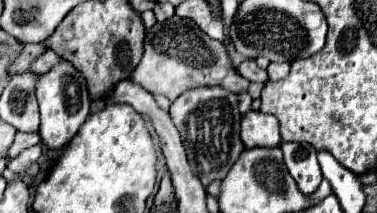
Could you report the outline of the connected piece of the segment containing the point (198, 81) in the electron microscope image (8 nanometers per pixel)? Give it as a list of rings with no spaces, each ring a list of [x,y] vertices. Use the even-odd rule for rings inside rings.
[[[172,16],[164,24],[154,24],[146,32],[144,56],[132,72],[132,82],[152,94],[162,94],[168,100],[178,98],[178,94],[184,94],[194,86],[222,86],[230,92],[242,92],[250,84],[236,72],[222,42],[208,38],[194,22],[178,16]]]

